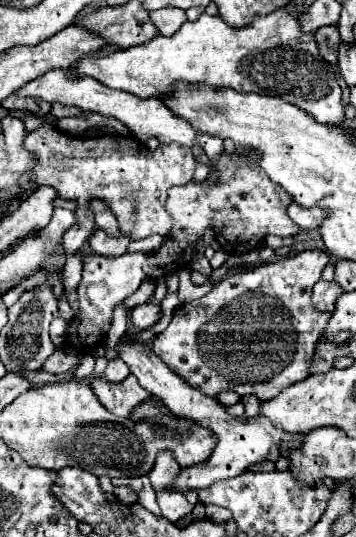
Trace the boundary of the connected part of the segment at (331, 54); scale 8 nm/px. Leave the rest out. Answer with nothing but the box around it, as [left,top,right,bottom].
[314,26,340,64]

